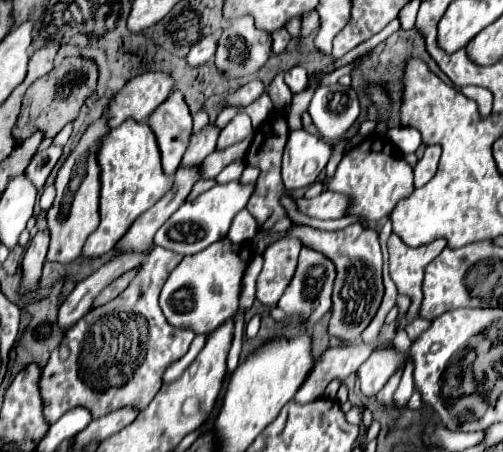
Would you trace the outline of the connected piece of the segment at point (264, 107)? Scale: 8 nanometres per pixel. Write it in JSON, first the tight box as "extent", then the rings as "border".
{"extent":[245,92,273,126],"border":[[[265,92],[261,98],[257,98],[255,102],[251,102],[247,108],[245,108],[245,114],[253,120],[253,126],[261,126],[271,114],[273,114],[273,104],[271,104],[271,98],[269,94]]]}

